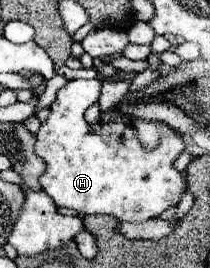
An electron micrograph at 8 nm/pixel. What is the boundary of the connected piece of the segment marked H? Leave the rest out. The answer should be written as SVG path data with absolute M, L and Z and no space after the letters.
M77 81L67 83L57 91L57 99L51 105L51 113L47 121L37 131L35 153L45 161L45 171L41 173L41 189L55 201L57 207L75 209L81 217L85 215L111 215L119 221L149 221L165 213L171 205L181 201L181 193L185 191L185 179L175 169L177 155L183 153L185 143L179 133L171 131L165 123L161 127L161 139L155 149L145 149L139 143L137 129L125 123L87 123L81 119L77 95L71 89L79 89Z

